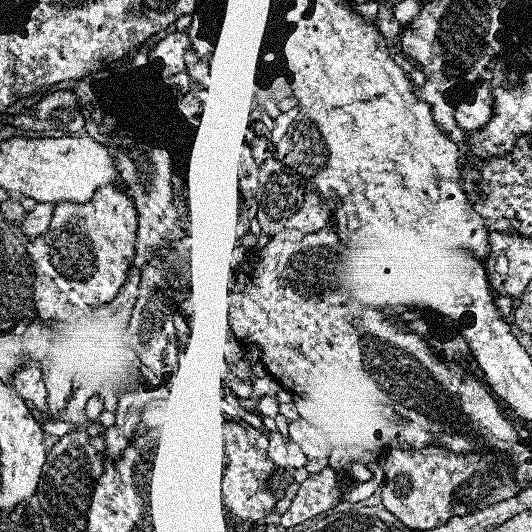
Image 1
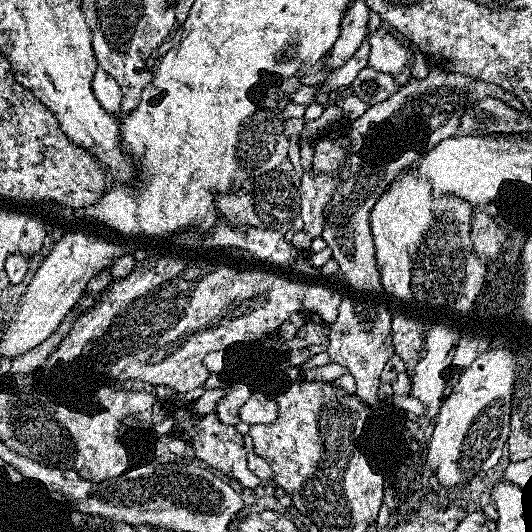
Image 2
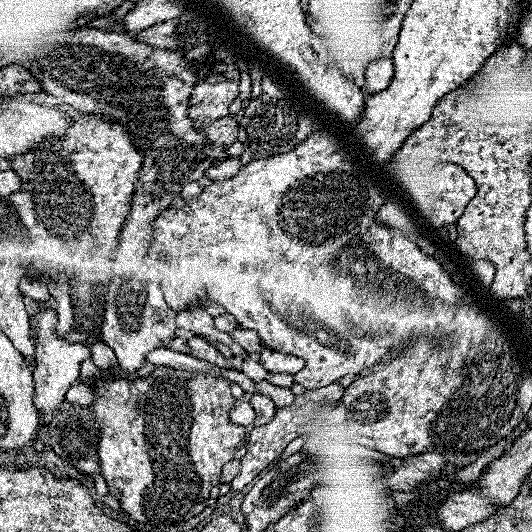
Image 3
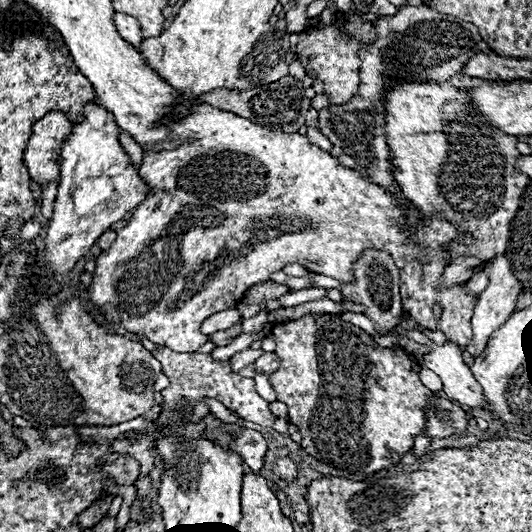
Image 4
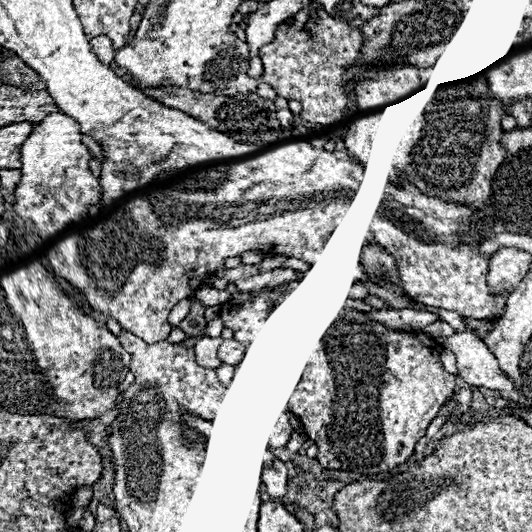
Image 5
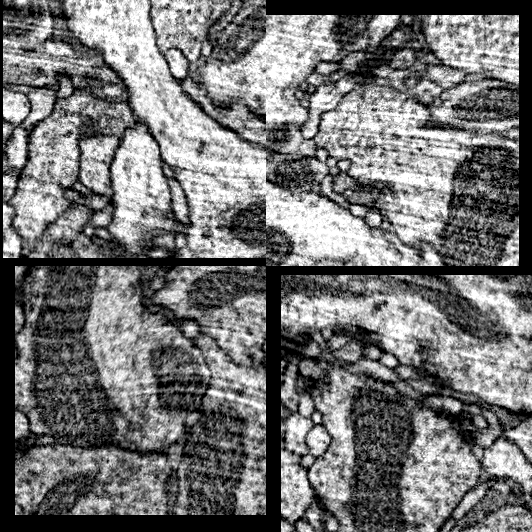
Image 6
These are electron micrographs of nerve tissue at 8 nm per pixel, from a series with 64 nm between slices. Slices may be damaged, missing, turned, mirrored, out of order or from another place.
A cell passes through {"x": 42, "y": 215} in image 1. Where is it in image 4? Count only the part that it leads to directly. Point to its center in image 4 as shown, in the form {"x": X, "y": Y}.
{"x": 531, "y": 166}

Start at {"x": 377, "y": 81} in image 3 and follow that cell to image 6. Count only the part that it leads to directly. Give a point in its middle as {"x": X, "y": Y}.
{"x": 179, "y": 65}

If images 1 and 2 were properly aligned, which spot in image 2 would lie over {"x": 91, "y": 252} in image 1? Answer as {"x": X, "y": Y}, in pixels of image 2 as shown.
{"x": 417, "y": 272}

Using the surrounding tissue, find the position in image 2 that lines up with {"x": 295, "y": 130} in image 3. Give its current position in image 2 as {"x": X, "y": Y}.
{"x": 253, "y": 203}

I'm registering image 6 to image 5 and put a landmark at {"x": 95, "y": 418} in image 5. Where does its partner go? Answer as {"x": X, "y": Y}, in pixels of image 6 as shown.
{"x": 164, "y": 459}

